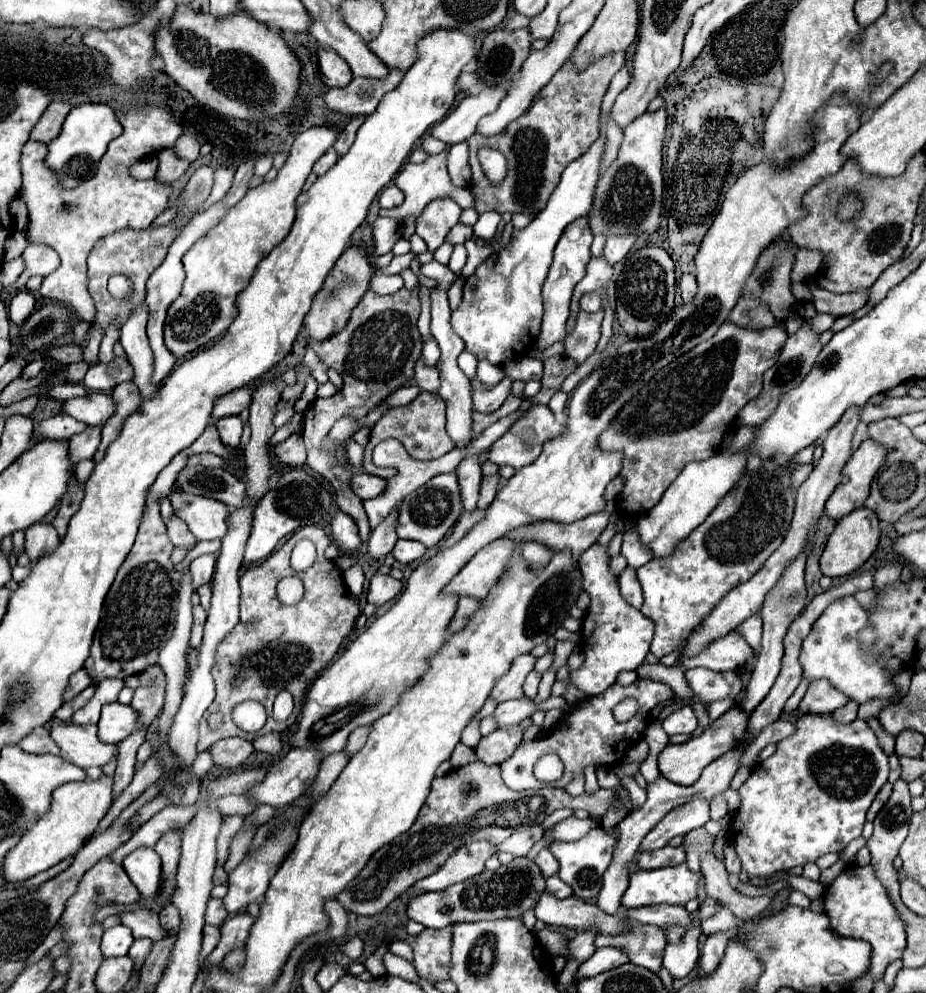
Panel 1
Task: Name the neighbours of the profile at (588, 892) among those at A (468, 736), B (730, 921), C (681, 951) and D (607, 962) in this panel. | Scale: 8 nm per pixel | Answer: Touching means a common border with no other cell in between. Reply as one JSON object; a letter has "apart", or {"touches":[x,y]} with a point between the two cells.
{"A":"apart","B":"apart","C":"apart","D":"apart"}

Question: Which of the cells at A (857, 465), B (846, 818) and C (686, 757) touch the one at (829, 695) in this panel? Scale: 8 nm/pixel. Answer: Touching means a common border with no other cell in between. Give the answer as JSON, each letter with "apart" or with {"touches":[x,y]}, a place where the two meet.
{"A":"apart","B":{"touches":[813,713]},"C":"apart"}

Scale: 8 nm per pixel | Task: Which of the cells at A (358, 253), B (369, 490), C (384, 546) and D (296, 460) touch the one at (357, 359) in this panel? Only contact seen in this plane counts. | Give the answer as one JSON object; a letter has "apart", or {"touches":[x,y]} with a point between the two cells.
{"A":{"touches":[344,326]},"B":{"touches":[352,489]},"C":{"touches":[368,538]},"D":{"touches":[304,447]}}

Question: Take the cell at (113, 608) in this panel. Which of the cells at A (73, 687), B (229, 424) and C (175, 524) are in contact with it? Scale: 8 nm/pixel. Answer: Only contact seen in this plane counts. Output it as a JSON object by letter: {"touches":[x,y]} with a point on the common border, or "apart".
{"A":{"touches":[88,674]},"B":{"touches":[220,440]},"C":{"touches":[168,536]}}

